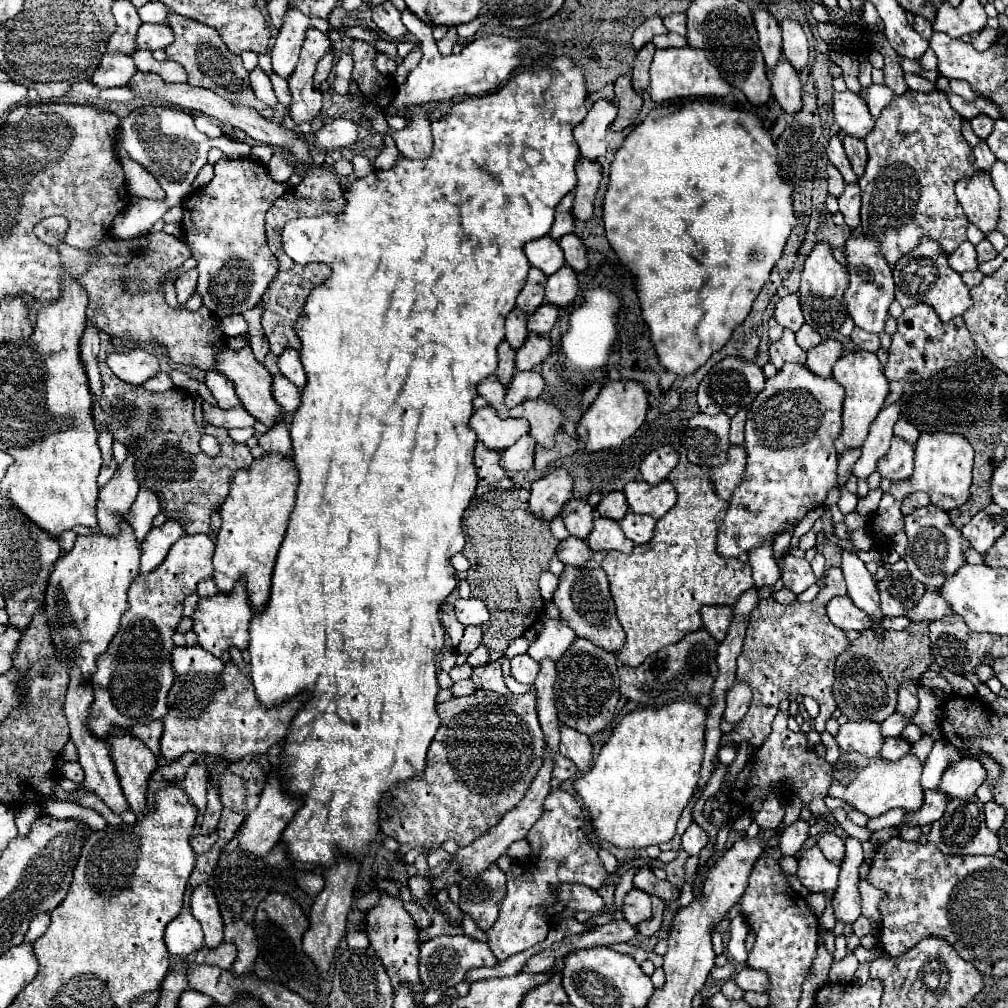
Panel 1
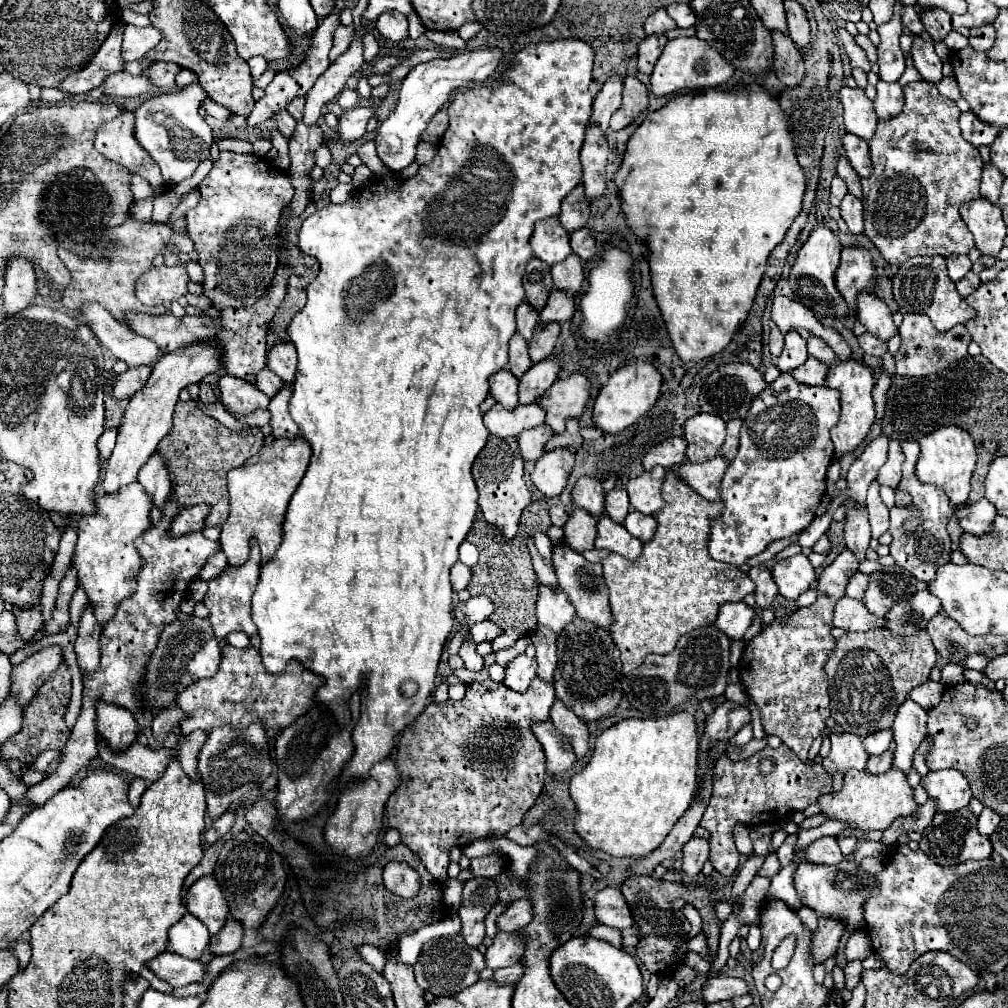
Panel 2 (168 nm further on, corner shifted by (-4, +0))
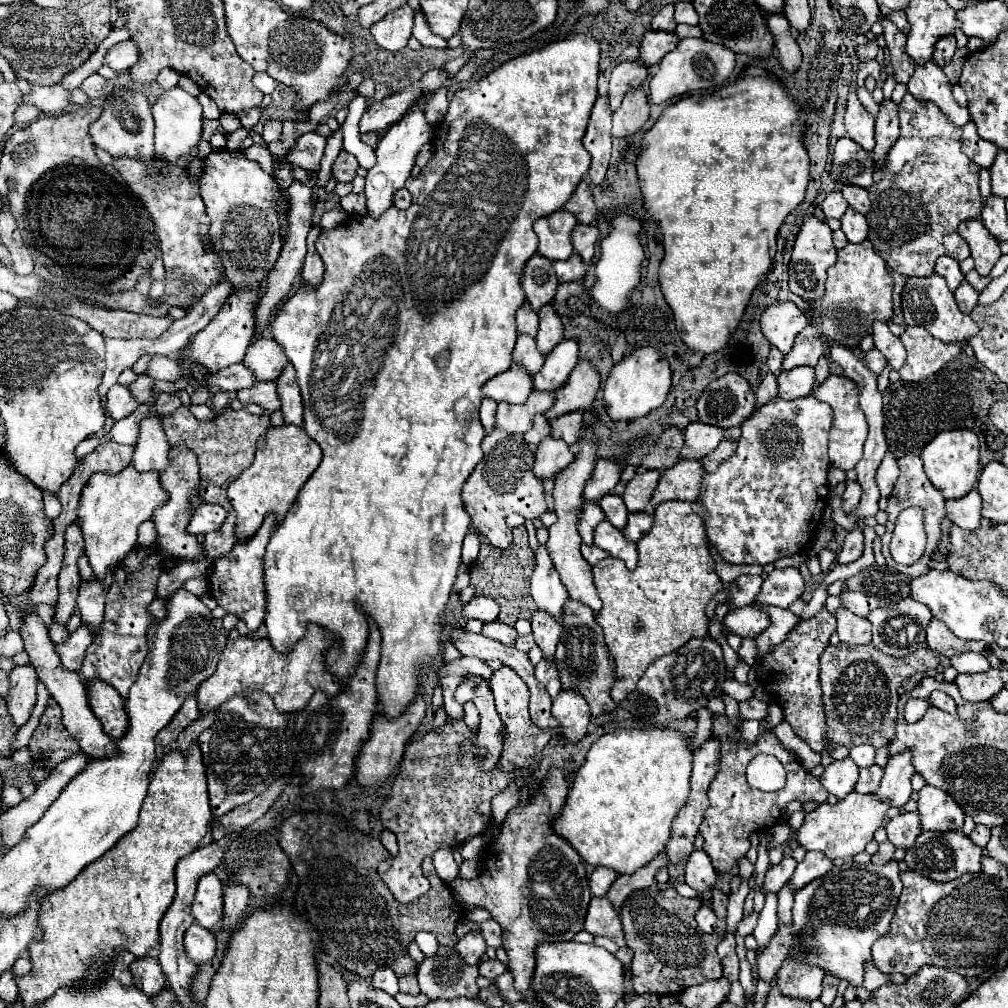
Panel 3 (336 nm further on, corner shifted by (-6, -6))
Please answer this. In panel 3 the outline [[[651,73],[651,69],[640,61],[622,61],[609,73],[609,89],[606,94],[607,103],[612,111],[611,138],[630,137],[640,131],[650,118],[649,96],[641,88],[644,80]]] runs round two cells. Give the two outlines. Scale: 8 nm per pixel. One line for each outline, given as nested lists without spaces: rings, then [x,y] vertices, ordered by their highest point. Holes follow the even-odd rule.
[[[622,61],[609,73],[609,89],[606,94],[610,111],[615,113],[623,102],[627,91],[640,87],[651,73],[651,69],[640,61]]]
[[[640,87],[627,91],[619,109],[612,113],[611,138],[630,137],[650,118],[649,96]]]

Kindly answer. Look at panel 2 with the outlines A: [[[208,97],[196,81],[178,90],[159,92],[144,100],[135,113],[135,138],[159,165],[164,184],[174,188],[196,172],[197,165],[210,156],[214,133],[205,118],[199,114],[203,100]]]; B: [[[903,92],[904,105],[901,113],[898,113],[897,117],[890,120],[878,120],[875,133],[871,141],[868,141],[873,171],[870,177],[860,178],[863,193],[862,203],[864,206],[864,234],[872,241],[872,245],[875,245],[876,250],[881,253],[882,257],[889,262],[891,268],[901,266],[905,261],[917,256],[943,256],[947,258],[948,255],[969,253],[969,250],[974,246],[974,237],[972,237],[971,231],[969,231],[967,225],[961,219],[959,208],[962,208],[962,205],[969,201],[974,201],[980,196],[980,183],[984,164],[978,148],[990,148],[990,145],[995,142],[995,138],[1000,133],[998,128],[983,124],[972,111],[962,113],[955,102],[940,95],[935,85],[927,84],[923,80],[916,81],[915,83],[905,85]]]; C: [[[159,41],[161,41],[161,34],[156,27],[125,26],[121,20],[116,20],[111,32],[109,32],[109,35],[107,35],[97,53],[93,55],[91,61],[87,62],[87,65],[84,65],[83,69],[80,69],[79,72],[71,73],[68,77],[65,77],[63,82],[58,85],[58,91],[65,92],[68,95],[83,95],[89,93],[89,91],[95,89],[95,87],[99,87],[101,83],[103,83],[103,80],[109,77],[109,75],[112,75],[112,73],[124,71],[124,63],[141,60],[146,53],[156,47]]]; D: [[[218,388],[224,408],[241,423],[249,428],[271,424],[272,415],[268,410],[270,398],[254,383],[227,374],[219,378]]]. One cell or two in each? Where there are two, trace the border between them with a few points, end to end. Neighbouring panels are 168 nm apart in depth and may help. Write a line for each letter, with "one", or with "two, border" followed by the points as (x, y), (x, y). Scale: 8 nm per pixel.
A: one
B: two, border (961, 112), (958, 118), (961, 136), (977, 148)
C: two, border (125, 26), (119, 47), (119, 56), (124, 62)
D: two, border (267, 409), (256, 408), (245, 415), (239, 415), (232, 411), (229, 412)

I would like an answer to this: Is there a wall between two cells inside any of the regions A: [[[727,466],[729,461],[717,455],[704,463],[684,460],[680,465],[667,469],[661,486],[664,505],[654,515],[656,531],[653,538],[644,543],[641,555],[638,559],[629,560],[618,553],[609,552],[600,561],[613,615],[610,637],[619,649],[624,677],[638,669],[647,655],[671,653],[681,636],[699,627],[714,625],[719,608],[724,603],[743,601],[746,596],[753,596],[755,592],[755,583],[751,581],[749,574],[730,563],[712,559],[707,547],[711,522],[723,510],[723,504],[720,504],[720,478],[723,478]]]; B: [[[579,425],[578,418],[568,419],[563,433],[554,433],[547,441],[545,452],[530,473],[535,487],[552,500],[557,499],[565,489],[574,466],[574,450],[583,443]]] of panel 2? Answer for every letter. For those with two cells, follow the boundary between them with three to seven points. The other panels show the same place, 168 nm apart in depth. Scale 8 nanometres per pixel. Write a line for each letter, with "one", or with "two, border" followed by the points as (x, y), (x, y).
A: two, border (670, 469), (701, 496), (719, 500)
B: two, border (545, 452), (560, 447), (573, 452)

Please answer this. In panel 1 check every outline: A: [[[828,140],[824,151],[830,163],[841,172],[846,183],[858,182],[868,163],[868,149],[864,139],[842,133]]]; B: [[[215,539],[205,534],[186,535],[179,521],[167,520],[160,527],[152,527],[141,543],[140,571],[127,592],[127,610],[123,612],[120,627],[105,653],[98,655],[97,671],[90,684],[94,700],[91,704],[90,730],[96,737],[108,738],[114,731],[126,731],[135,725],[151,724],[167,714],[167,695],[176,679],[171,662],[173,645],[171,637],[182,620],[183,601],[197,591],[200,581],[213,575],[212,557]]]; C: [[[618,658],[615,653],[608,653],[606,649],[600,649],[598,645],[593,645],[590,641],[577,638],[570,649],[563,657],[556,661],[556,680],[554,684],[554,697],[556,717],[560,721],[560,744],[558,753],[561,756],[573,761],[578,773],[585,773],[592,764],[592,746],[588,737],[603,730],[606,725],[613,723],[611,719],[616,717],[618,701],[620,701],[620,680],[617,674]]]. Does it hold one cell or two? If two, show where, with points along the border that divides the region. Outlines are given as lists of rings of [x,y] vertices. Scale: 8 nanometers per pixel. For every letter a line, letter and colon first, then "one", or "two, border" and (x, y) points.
A: two, border (841, 134), (844, 153), (857, 178)
B: two, border (185, 535), (183, 534), (168, 549), (167, 554), (156, 568), (145, 575), (138, 576)
C: two, border (560, 724), (570, 726), (587, 738)

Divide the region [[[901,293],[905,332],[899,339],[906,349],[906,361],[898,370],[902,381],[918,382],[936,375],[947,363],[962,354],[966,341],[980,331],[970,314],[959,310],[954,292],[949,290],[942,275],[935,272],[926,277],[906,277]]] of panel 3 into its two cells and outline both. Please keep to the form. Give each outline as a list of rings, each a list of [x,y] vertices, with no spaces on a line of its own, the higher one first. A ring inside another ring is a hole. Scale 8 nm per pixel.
[[[935,272],[926,277],[906,277],[905,287],[901,293],[901,308],[906,326],[924,326],[933,337],[942,343],[966,342],[977,336],[980,331],[970,314],[959,310],[954,292],[949,290],[942,275]]]
[[[906,326],[899,339],[906,349],[906,361],[898,370],[902,381],[918,382],[936,375],[962,354],[966,342],[942,343],[924,326]]]

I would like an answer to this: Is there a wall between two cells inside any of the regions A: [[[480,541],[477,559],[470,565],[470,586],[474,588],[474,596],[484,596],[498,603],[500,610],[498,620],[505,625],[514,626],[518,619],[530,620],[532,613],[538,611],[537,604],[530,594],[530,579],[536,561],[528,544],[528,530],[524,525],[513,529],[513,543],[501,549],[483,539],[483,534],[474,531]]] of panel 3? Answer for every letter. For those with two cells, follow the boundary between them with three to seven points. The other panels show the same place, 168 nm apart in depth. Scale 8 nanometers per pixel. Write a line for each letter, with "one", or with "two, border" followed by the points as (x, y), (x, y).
A: one

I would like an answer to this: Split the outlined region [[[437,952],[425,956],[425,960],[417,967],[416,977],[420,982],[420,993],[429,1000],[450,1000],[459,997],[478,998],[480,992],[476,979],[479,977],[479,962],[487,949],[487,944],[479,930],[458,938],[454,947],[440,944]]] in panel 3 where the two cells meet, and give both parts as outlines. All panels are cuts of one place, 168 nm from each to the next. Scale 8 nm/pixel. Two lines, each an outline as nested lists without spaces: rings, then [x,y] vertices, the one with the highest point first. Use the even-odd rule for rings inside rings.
[[[476,930],[458,938],[457,944],[454,947],[466,963],[469,965],[478,965],[488,946],[482,932]]]
[[[443,944],[438,947],[434,955],[425,956],[425,960],[417,967],[420,993],[431,1001],[478,998],[480,989],[476,979],[480,975],[479,966],[466,963],[455,947]]]

